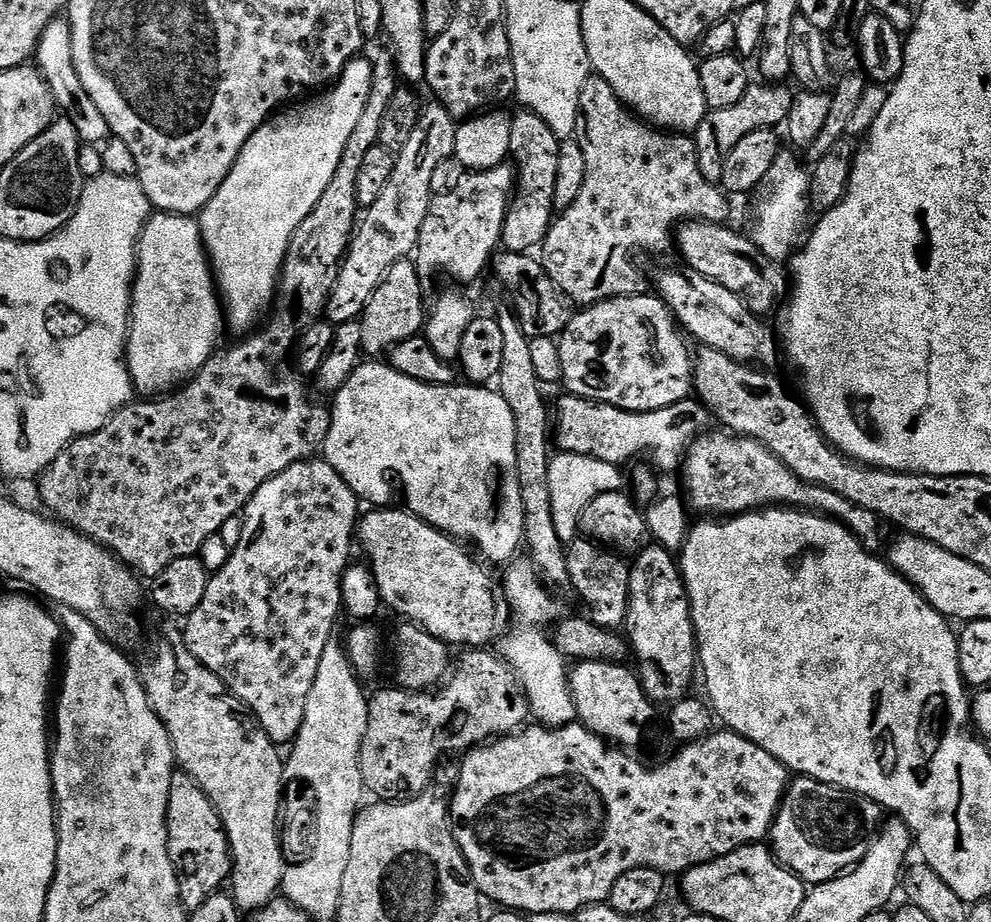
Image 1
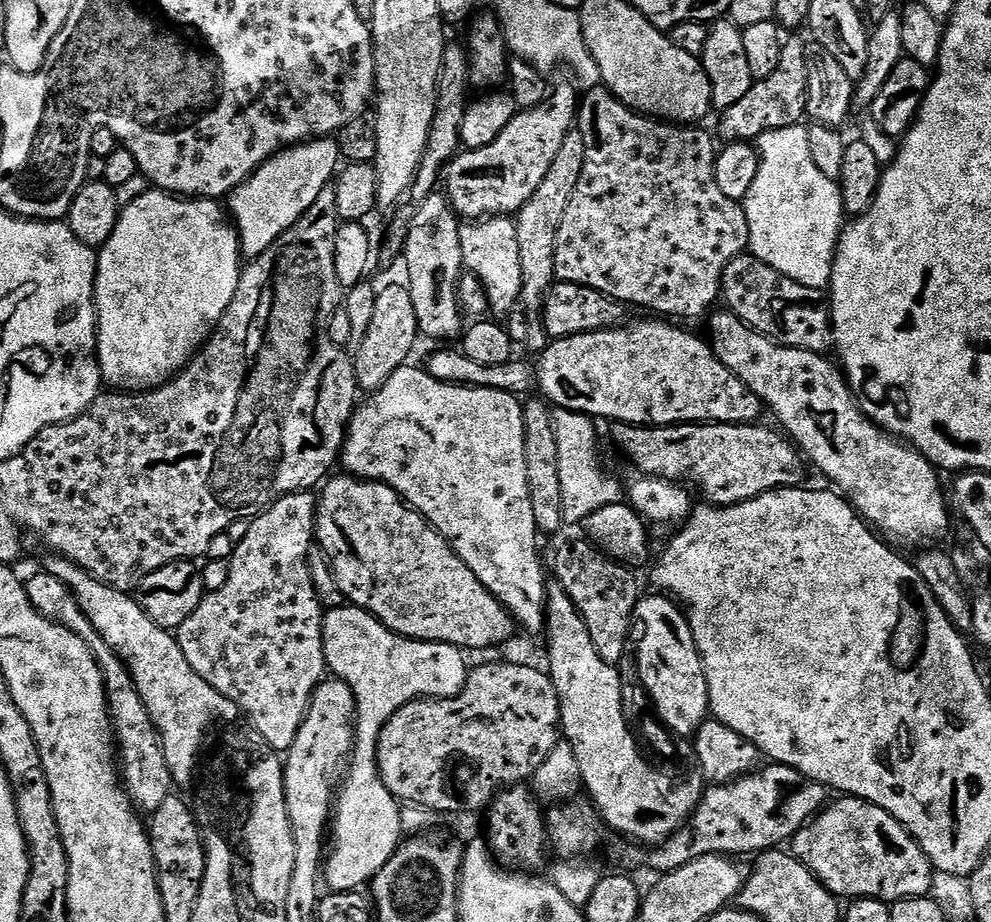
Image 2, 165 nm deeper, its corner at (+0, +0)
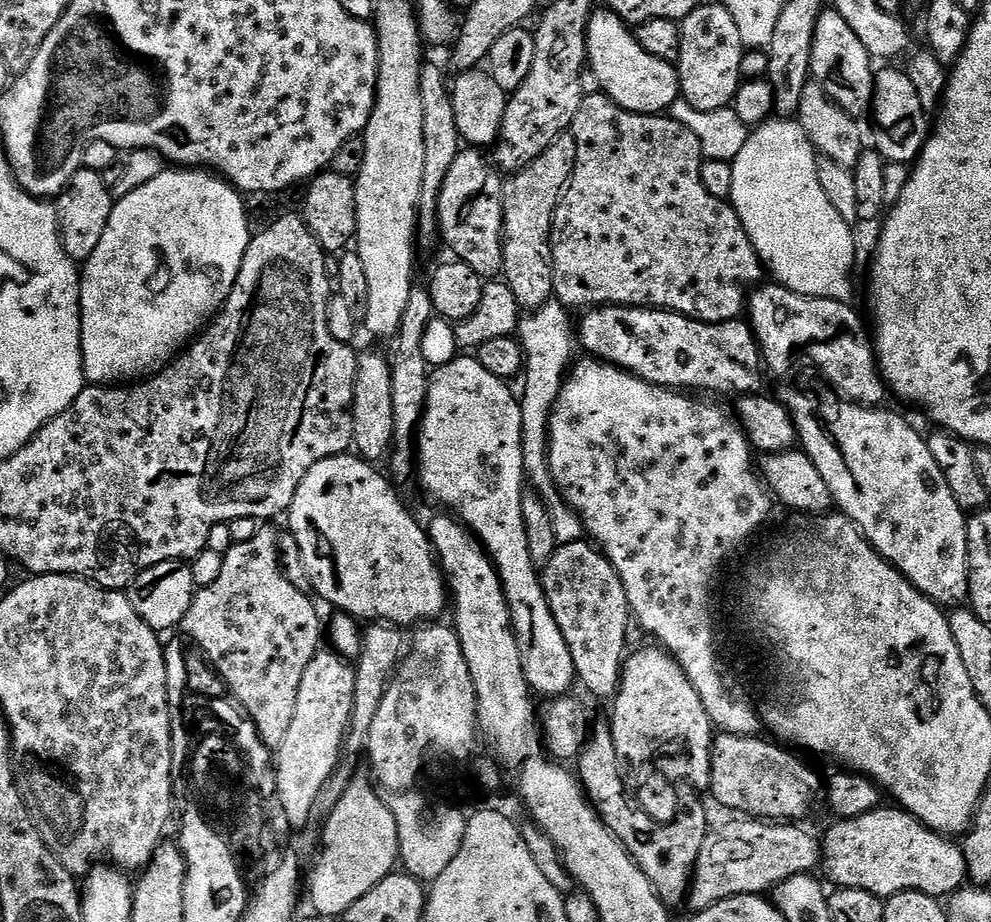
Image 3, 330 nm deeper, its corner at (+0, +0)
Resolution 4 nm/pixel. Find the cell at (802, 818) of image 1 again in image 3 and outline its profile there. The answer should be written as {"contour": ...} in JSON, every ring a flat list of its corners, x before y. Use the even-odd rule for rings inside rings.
{"contour":[[881,806,858,818,837,819,836,825,822,836,822,868,828,871,833,885,866,890,881,898,896,896,900,892,921,892,927,896,948,898,959,892,968,874,963,847,955,839,933,832,903,808,891,807]]}

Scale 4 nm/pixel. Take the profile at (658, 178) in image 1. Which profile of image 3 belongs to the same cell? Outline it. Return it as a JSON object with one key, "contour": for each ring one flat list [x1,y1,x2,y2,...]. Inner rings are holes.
{"contour":[[603,94,585,96,578,106,578,114,571,126,571,134,578,146,578,158,574,162,571,181,560,198,560,205,552,219,552,271,554,273,554,296,564,308,587,310,593,306,619,304,630,308,661,308,664,312,677,312,689,320,701,320,707,324,721,324,735,320,745,311,750,293,761,283,760,258,747,237,746,230,728,200,719,200,706,190,702,182,700,165,702,155,699,139,689,128,673,119,671,115,643,116,618,107,610,97]]}

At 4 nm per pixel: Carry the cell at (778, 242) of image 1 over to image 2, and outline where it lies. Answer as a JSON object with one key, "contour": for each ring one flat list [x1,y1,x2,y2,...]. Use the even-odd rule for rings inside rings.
{"contour":[[801,123,768,129,756,141,756,149,760,155,758,175,742,201,747,216,749,253,799,285,827,289,846,214,837,181,824,176,816,167,810,153,808,128]]}

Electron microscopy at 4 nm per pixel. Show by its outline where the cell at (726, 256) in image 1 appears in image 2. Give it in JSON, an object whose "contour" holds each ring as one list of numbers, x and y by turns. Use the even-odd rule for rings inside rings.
{"contour":[[735,256,720,275,720,290,727,311,783,348,824,354,833,347,832,313,825,293,784,277,756,256]]}

